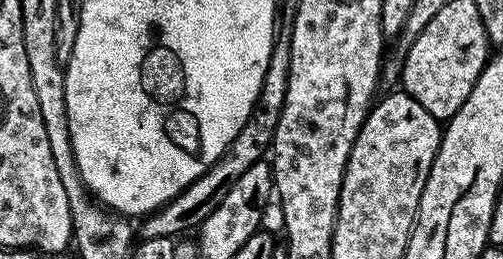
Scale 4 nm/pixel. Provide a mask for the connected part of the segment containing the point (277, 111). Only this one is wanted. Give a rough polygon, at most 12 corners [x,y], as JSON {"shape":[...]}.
{"shape":[[291,31],[276,33],[259,98],[227,149],[139,224],[180,237],[265,160],[287,98]]}

